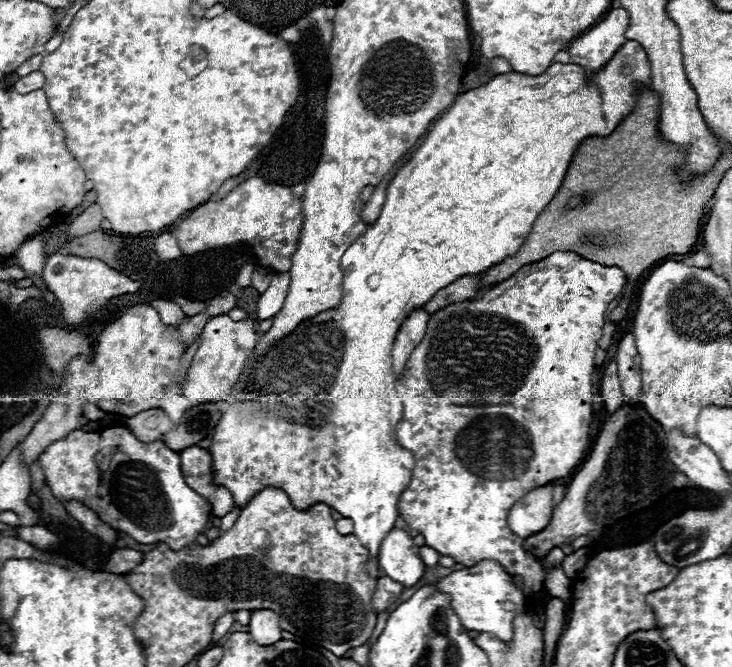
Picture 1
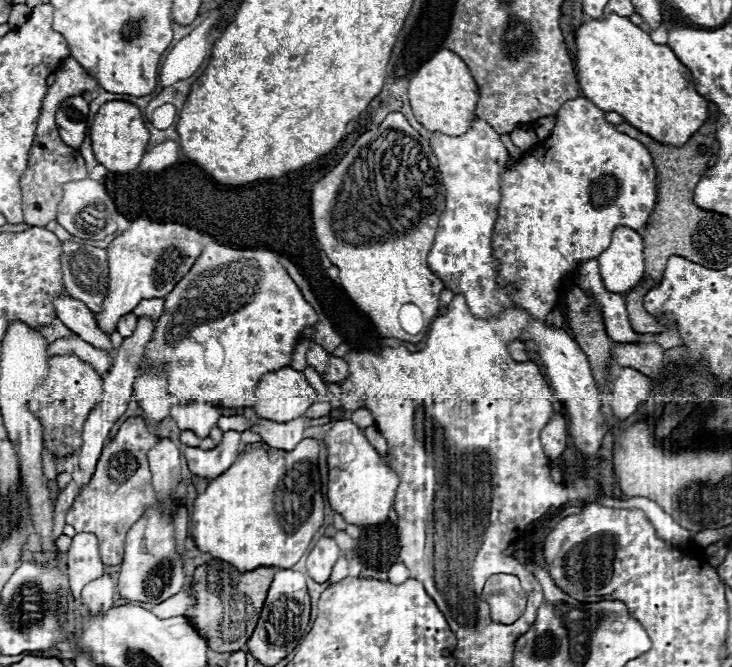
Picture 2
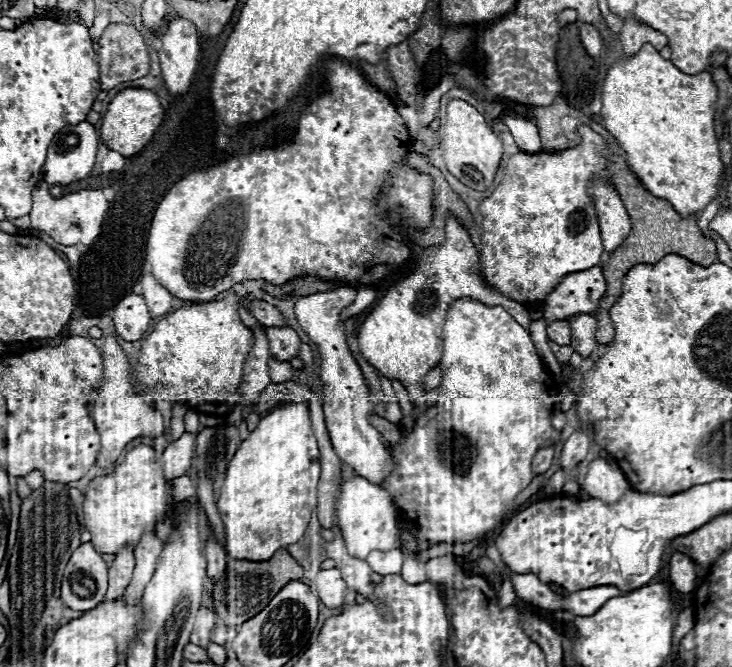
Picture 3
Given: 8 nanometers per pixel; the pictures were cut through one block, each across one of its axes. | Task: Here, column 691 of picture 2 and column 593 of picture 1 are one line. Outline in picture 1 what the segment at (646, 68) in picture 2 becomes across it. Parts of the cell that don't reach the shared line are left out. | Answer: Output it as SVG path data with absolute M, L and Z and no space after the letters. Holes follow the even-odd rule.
M628 40L626 44L622 44L616 50L612 60L606 66L602 66L596 74L592 74L590 78L586 78L586 70L578 64L556 62L546 72L542 72L540 76L528 76L528 74L520 74L520 72L498 74L488 84L482 84L476 90L468 90L462 96L458 96L456 102L450 106L450 110L444 112L432 124L426 138L422 140L422 144L414 152L412 160L406 162L398 170L394 180L388 184L386 202L382 206L378 220L374 224L370 224L366 234L362 234L362 238L358 238L358 242L354 242L346 250L346 254L342 256L340 266L344 270L344 296L342 296L340 306L336 306L334 310L326 310L326 312L302 322L292 334L288 334L282 342L278 342L264 356L264 360L254 370L254 380L252 380L254 398L248 398L248 404L234 402L232 398L228 398L228 402L232 402L232 406L226 414L222 414L222 422L218 422L218 426L214 428L214 434L210 436L212 446L208 448L208 452L212 454L212 468L216 472L216 484L222 484L224 488L228 488L232 492L236 504L240 504L240 506L248 504L250 498L254 498L266 486L282 488L298 510L306 510L312 504L324 502L324 504L332 506L336 512L340 512L344 518L352 520L354 536L368 550L368 558L376 558L382 540L394 528L394 522L398 518L398 498L408 488L410 478L412 478L412 470L414 470L414 456L408 450L402 450L394 442L394 430L402 418L402 404L400 404L400 398L394 390L394 370L392 370L392 358L390 358L392 346L394 346L394 334L398 332L398 326L402 324L406 314L410 314L410 310L424 306L438 290L442 290L442 286L450 286L450 282L456 282L462 276L486 272L490 266L502 262L508 256L514 256L518 252L518 248L522 246L522 242L528 238L538 214L548 206L548 202L554 198L554 194L562 186L562 180L568 172L570 160L572 160L574 152L578 150L578 146L586 138L612 134L614 128L636 106L638 88L650 86L650 84L652 84L652 72L650 72L650 62L648 62L646 50L638 42ZM302 330L314 330L314 334L310 334L310 338L302 338ZM330 386L334 386L334 398L330 398L330 402L326 402L326 390L330 390Z

